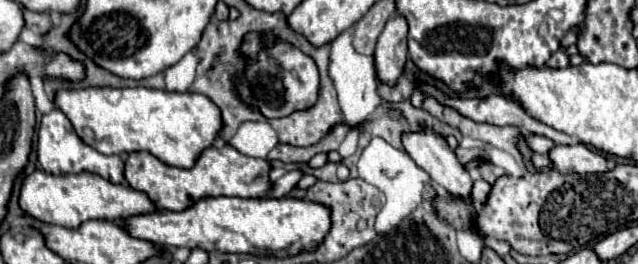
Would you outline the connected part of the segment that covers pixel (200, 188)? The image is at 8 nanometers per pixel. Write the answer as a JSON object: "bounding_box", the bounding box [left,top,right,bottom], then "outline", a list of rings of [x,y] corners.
{"bounding_box":[125,144,271,210],"outline":[[[231,144],[221,148],[209,146],[201,152],[195,166],[189,170],[175,168],[163,164],[149,152],[131,152],[125,160],[125,180],[127,184],[137,190],[145,192],[149,200],[159,210],[181,210],[189,200],[197,200],[197,196],[241,196],[241,198],[265,198],[271,190],[269,180],[269,162],[253,156],[245,156],[235,150]]]}

